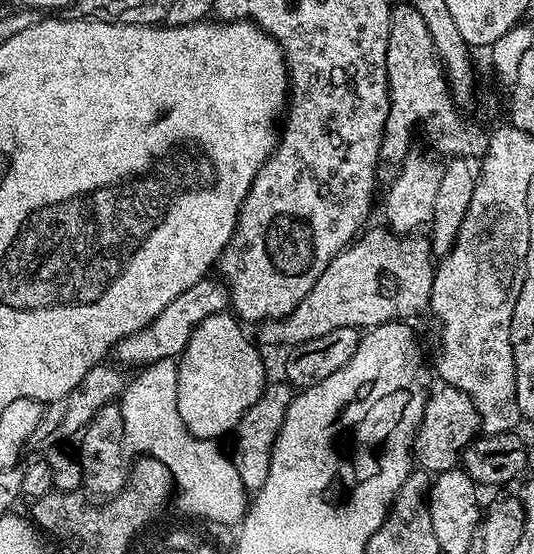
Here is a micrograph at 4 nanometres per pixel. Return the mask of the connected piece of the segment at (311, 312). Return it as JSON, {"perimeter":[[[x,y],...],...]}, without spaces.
{"perimeter":[[[387,227],[374,228],[359,235],[356,241],[336,256],[316,280],[312,290],[304,297],[292,314],[279,320],[268,320],[261,325],[256,335],[259,345],[286,344],[293,346],[311,341],[331,330],[356,328],[369,330],[376,325],[389,324],[411,319],[429,307],[434,270],[436,267],[429,239],[421,236],[401,236]]]}

